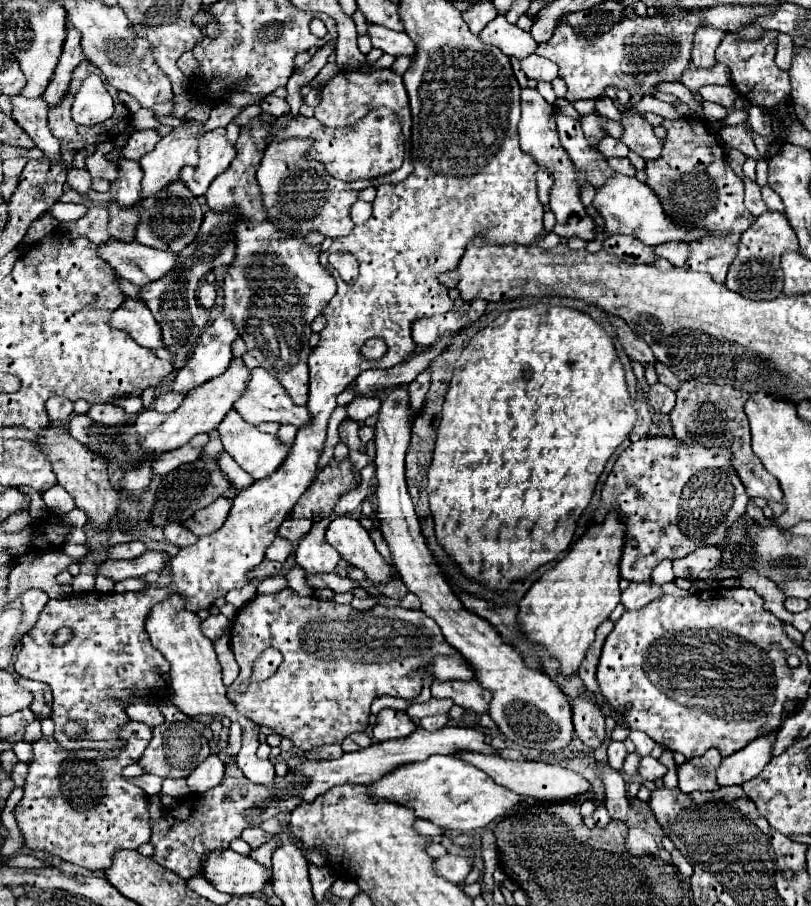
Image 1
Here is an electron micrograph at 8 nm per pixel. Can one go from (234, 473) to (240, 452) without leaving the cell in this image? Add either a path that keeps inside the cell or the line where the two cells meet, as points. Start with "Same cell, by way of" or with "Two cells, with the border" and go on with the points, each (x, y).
Two cells, with the border (225, 451), (245, 472), (251, 474), (256, 481)

